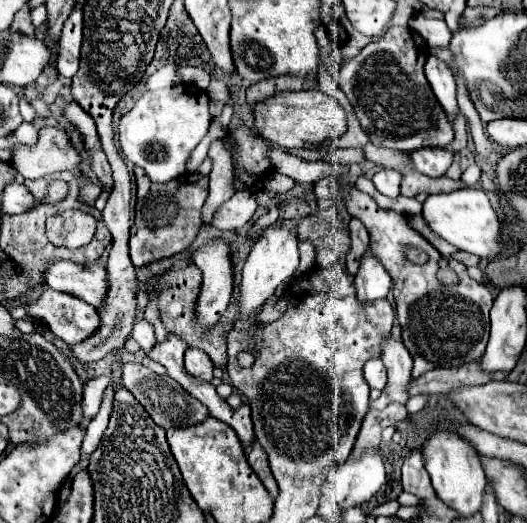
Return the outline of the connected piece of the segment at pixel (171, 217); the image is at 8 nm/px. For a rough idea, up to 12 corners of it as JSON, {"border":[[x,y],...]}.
{"border":[[135,166],[135,268],[187,250],[209,178],[157,184]]}

